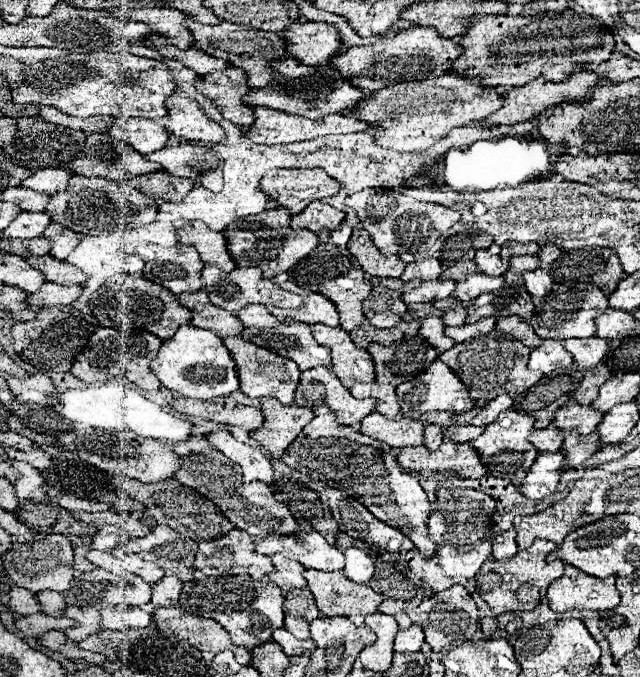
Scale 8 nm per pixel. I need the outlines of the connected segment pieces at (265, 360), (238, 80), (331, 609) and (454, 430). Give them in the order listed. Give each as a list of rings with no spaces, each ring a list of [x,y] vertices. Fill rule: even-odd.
[[[240,335],[238,337],[224,337],[222,343],[234,359],[238,379],[240,379],[240,391],[244,395],[248,395],[248,397],[274,397],[282,405],[292,405],[294,403],[294,391],[296,391],[296,383],[300,381],[300,369],[292,359],[276,355],[268,349],[256,347],[248,341],[240,339]]]
[[[236,67],[198,75],[194,87],[208,97],[230,123],[240,127],[248,127],[248,123],[252,123],[252,107],[244,107],[244,103],[240,103],[240,95],[244,95],[248,87],[244,87],[244,75],[240,75]]]
[[[304,571],[308,589],[316,599],[316,607],[324,615],[344,615],[354,625],[364,625],[366,615],[374,613],[382,603],[382,595],[368,585],[358,585],[346,579],[342,571]]]
[[[452,425],[452,427],[446,427],[446,429],[444,429],[444,439],[446,439],[446,441],[454,441],[454,443],[470,443],[470,441],[476,439],[482,431],[484,431],[484,427]]]

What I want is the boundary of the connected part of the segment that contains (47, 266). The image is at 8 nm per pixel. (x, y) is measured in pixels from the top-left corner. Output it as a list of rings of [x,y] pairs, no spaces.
[[[42,255],[42,257],[30,257],[28,263],[38,269],[50,283],[58,283],[58,285],[80,285],[86,275],[82,271],[78,271],[74,265],[66,263],[66,261],[58,261],[52,259],[52,255]]]

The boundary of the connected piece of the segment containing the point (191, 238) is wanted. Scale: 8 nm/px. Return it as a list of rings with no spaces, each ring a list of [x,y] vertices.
[[[192,221],[192,223],[184,225],[176,233],[176,239],[182,245],[194,245],[198,249],[204,265],[220,267],[224,273],[230,273],[234,269],[234,263],[228,255],[228,249],[224,249],[224,235],[208,229],[206,223]]]

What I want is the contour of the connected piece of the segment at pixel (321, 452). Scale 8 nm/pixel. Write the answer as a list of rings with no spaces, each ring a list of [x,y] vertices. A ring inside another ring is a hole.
[[[332,411],[318,413],[302,433],[292,441],[292,445],[282,455],[282,461],[294,469],[302,471],[328,487],[336,487],[356,497],[376,519],[400,529],[412,539],[416,549],[430,559],[436,555],[436,543],[428,537],[428,517],[432,515],[430,501],[422,491],[416,475],[402,475],[396,469],[396,459],[388,445],[360,435],[354,427],[340,427]],[[334,481],[340,481],[334,485]]]

